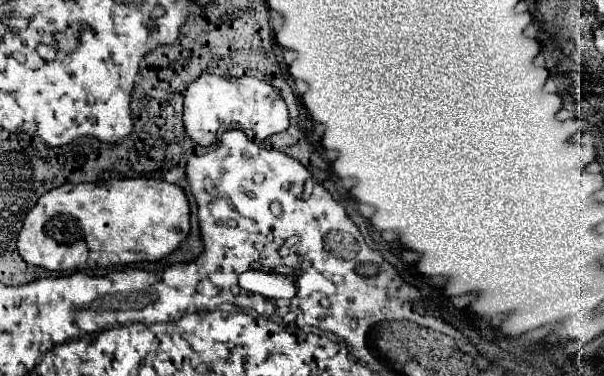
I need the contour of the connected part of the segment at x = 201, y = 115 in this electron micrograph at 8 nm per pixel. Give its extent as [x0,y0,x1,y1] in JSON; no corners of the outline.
[183,73,289,145]

